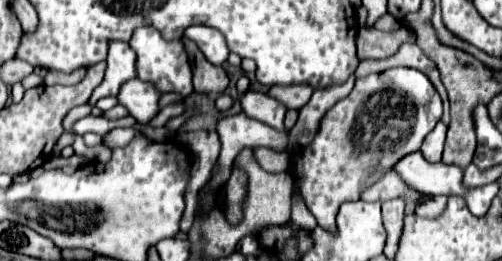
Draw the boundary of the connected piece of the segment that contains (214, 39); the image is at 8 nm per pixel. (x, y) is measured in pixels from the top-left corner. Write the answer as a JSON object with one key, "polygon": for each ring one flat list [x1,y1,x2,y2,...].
{"polygon":[[190,25,184,35,188,39,192,39,200,51,204,53,204,57,216,65,222,65,228,59,228,45,224,43,224,37,220,35,220,31,206,27,206,25]]}

